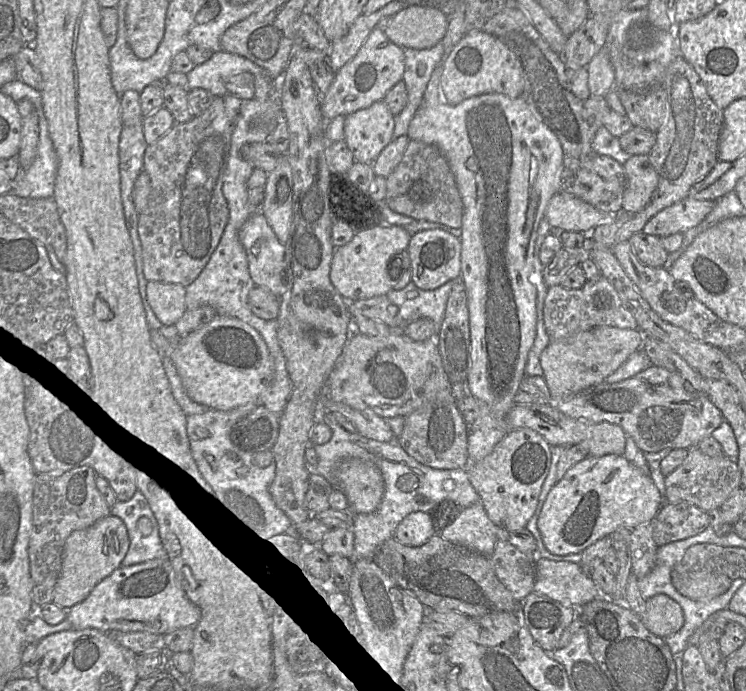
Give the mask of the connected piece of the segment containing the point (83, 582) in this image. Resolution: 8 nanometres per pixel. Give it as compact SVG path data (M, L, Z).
M113 515L104 517L88 528L72 532L64 545L62 568L54 587L53 603L68 610L85 600L99 582L122 566L129 546L125 523Z

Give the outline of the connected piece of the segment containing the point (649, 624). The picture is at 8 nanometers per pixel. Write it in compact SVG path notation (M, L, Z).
M665 594L646 600L646 610L641 619L650 632L662 638L678 632L684 624L681 606Z

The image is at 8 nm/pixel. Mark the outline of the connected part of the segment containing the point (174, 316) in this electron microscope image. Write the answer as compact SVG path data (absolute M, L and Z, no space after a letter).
M148 281L146 295L152 311L163 325L175 325L186 311L186 287L181 284Z

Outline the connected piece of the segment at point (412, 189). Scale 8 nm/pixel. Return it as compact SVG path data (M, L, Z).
M410 140L400 163L386 177L386 205L394 212L419 221L461 228L463 203L448 160L435 145Z

